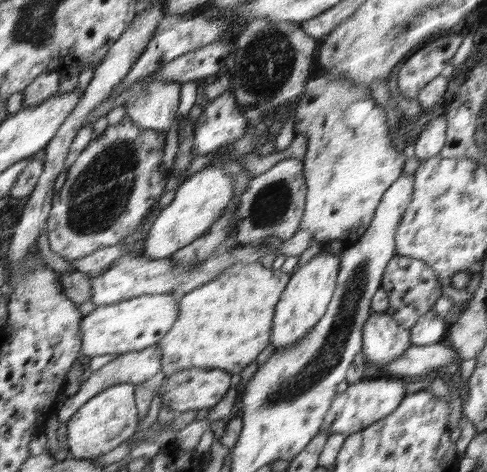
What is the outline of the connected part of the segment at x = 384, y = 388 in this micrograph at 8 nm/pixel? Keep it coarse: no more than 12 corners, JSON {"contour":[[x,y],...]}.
{"contour":[[406,383],[347,384],[326,415],[331,434],[356,434],[397,410]]}

